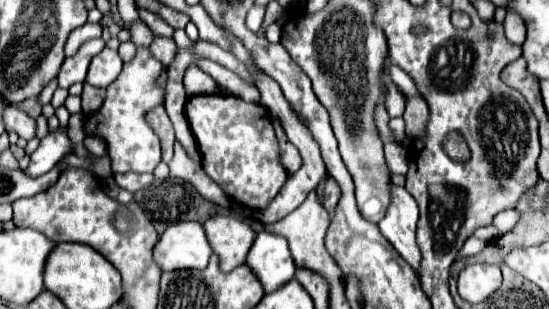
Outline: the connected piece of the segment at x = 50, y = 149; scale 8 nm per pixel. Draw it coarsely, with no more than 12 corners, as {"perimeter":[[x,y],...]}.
{"perimeter":[[65,130],[49,134],[31,154],[29,176],[49,172],[69,152]]}

